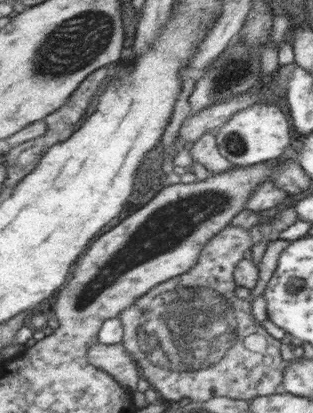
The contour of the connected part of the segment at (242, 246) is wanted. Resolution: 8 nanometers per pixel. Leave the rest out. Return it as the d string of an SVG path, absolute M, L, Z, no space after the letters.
M230 225L205 245L198 263L190 271L157 285L153 291L140 297L132 307L124 309L116 317L122 321L122 327L124 327L124 337L120 342L140 365L144 377L156 383L160 381L160 375L166 371L176 371L176 373L202 371L202 369L210 369L212 365L220 363L226 357L226 379L228 379L230 375L228 351L234 349L234 345L240 339L238 335L240 323L236 319L240 311L234 311L234 305L230 301L236 297L236 286L238 286L235 271L252 245L253 235L250 229Z

